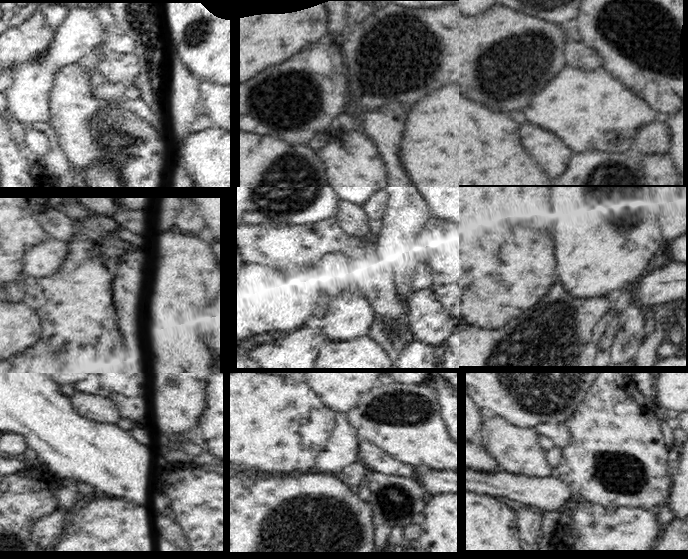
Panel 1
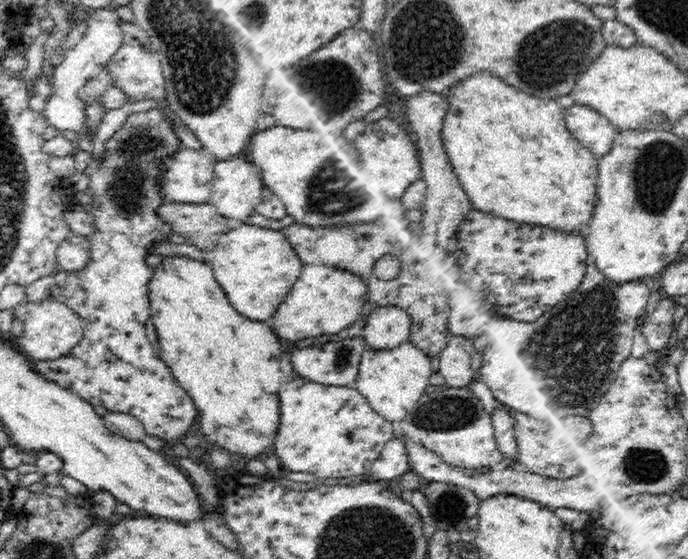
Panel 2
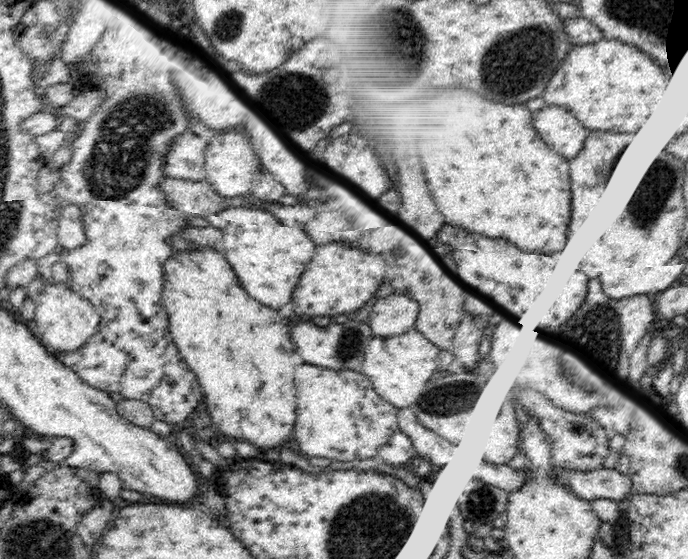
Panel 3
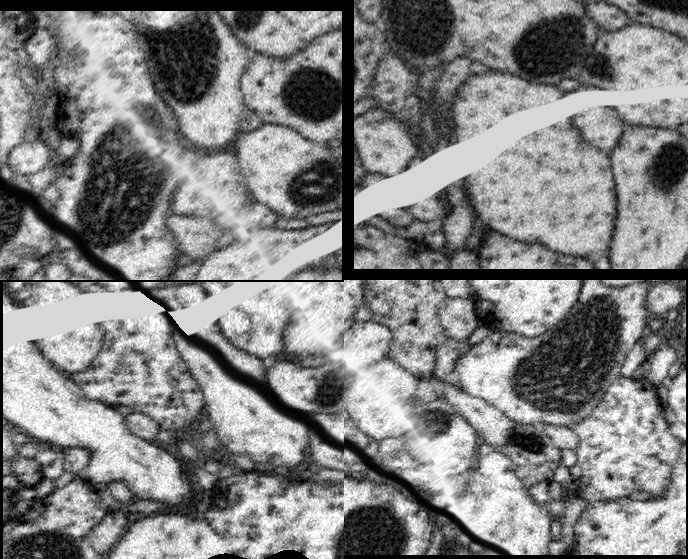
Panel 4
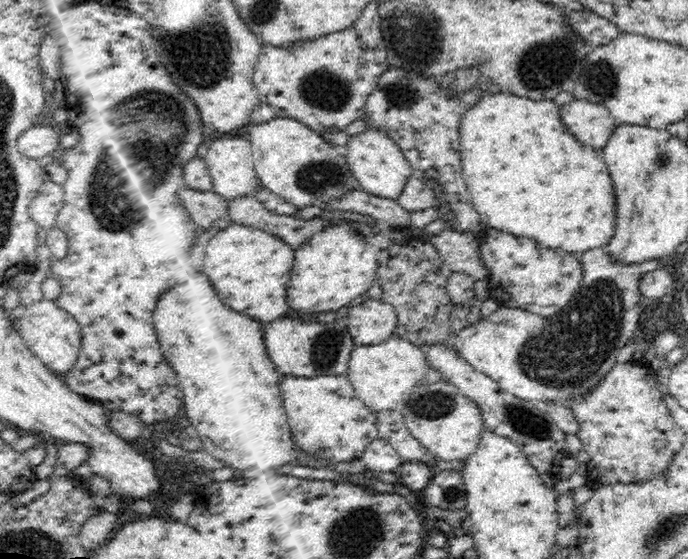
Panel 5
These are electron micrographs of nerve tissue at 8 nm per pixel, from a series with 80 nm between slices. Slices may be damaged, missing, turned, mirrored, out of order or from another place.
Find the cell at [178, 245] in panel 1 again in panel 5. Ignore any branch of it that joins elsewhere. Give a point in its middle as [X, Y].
[251, 268]

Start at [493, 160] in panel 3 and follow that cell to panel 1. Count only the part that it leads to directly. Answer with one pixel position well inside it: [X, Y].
[463, 163]

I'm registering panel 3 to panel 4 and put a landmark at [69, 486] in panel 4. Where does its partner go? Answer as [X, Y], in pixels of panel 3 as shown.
[60, 472]

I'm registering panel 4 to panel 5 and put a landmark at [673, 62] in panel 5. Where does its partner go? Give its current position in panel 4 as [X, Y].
[677, 49]

